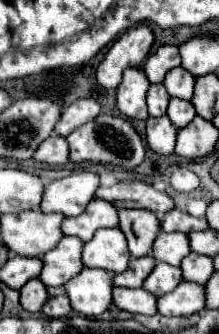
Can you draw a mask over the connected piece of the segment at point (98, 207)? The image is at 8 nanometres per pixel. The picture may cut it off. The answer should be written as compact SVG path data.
M93 198L85 212L75 216L75 218L65 218L63 220L63 234L67 236L79 236L83 242L91 240L99 228L115 228L119 224L119 214L117 208L111 206L111 202Z

